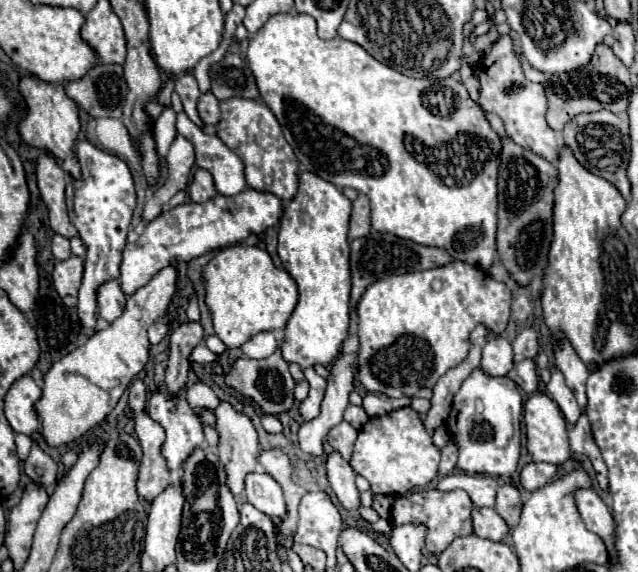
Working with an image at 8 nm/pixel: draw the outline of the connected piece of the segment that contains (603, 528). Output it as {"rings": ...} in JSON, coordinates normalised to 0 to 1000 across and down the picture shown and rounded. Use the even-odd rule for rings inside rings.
{"rings":[[[903,855],[900,876],[903,876],[903,886],[909,893],[915,918],[928,932],[940,935],[947,942],[953,963],[959,967],[966,918],[962,918],[962,904],[959,904],[956,890],[947,883],[947,876],[928,855]]]}

